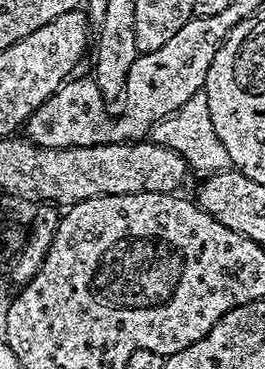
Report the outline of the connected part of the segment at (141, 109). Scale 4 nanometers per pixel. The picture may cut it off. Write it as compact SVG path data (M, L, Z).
M226 16L199 17L194 22L195 41L191 41L192 30L185 28L165 47L139 56L133 67L129 67L125 86L127 106L116 117L107 110L109 101L100 91L98 80L90 76L80 81L68 80L52 97L45 99L37 111L33 111L25 126L26 140L49 149L142 142L147 137L146 133L162 117L174 118L200 96L202 89L199 88L206 83L211 73L211 64L215 61L215 52L219 49L219 37L227 33L227 20Z

